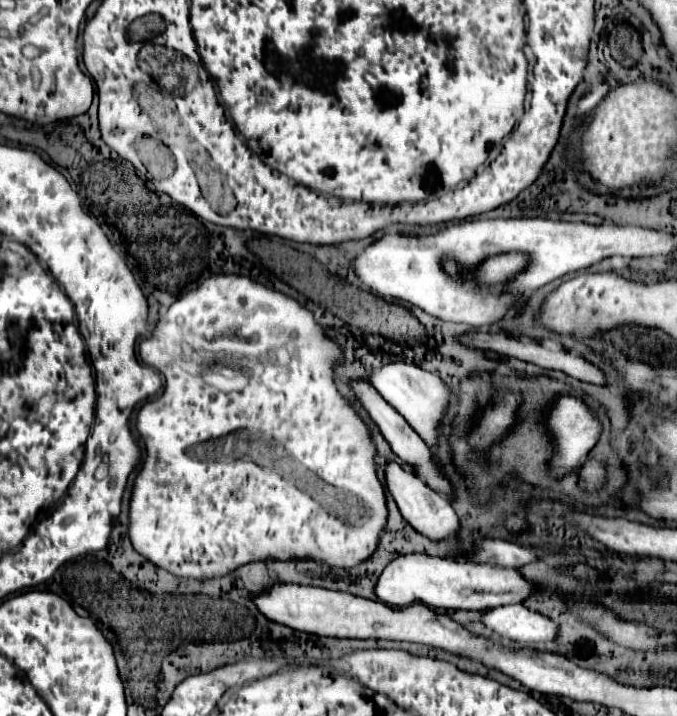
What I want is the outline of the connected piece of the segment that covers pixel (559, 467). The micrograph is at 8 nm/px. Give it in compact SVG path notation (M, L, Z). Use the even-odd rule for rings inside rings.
M561 395L555 401L553 409L549 409L547 429L553 433L553 441L555 441L555 447L557 447L557 459L553 461L553 477L563 477L571 469L575 469L581 463L581 459L589 453L589 449L597 443L599 431L601 431L601 427L597 423L597 419L593 417L591 409L581 399L567 397L567 395Z

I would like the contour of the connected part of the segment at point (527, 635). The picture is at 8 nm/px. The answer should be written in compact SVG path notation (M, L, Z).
M523 605L491 609L483 623L501 637L509 637L521 645L529 645L531 641L553 641L557 637L557 627L547 617L531 613Z

